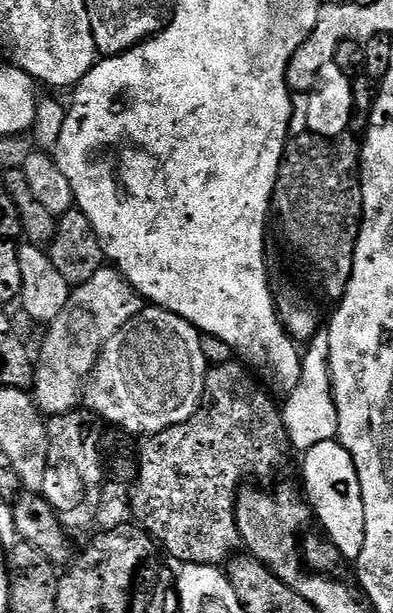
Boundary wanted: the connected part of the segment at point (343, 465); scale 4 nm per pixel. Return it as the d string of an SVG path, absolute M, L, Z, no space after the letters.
M336 439L322 441L322 445L314 445L314 449L303 452L304 459L304 491L311 514L324 526L323 534L327 542L338 549L341 560L355 561L362 553L362 545L366 541L366 517L362 505L362 485L358 481L358 469L354 469L354 461L350 453Z

